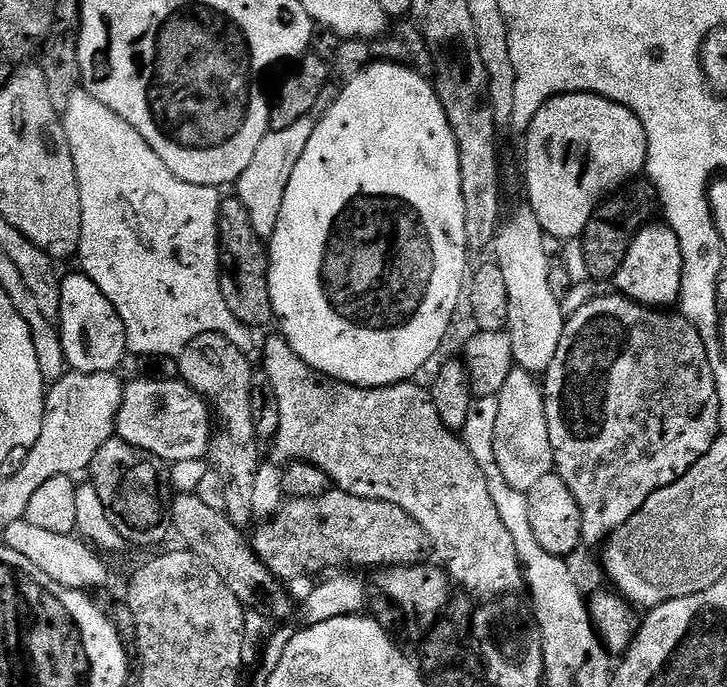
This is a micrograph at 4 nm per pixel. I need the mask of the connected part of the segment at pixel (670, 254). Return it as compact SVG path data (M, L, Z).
M664 222L647 224L634 238L626 262L622 262L618 270L614 287L619 295L645 304L647 308L664 310L675 305L682 290L682 246L678 234Z

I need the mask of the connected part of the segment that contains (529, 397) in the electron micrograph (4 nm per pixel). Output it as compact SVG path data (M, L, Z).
M513 367L498 397L498 426L494 426L494 458L502 478L519 492L527 494L546 474L554 471L556 459L550 446L546 406L541 381L535 375Z

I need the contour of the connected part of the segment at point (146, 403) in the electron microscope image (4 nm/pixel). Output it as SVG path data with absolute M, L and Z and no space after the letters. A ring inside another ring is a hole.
M139 379L125 387L115 435L130 446L138 446L162 458L169 465L205 459L214 443L214 412L208 401L181 379Z

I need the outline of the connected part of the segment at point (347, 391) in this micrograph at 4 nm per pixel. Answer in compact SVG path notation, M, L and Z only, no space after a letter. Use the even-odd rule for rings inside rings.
M276 334L268 341L263 341L262 352L264 348L264 372L263 375L274 386L274 394L278 398L278 414L280 415L280 425L278 426L278 434L274 441L276 447L275 463L280 466L287 465L289 462L301 460L307 464L313 464L328 475L329 481L339 491L349 492L358 498L366 498L367 500L381 500L382 502L390 502L398 505L402 510L406 510L406 514L410 514L410 518L414 518L422 526L422 530L426 530L431 547L434 552L440 555L439 563L445 572L457 585L460 584L465 593L473 598L499 598L509 594L519 593L519 588L525 587L524 572L520 569L518 562L518 554L514 550L514 538L510 538L510 530L506 530L506 525L502 523L501 516L498 515L498 506L494 506L494 498L490 498L490 490L486 478L480 472L478 462L474 462L474 458L470 454L470 450L464 444L463 439L457 433L452 432L443 424L442 418L439 417L438 410L432 401L432 393L426 389L419 389L418 386L411 382L402 384L391 384L388 388L355 388L353 384L344 384L340 380L331 380L328 376L324 376L318 370L314 370L306 362L302 362L302 358L298 358L298 354L294 354L294 350L289 346L288 341L283 335Z

